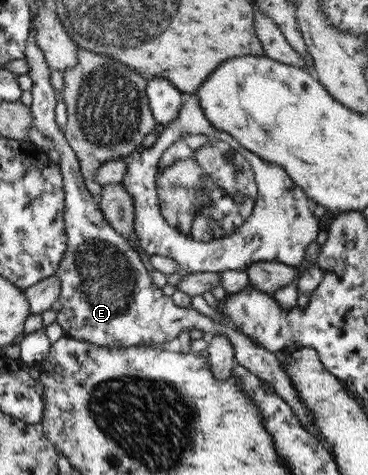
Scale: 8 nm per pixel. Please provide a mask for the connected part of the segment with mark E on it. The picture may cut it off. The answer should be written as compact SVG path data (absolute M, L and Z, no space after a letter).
M30 21L23 59L28 64L26 75L31 79L30 111L33 127L53 143L60 155L58 164L64 190L63 224L67 240L65 252L55 274L60 282L57 300L61 304L61 309L55 311L55 322L62 328L63 334L71 339L95 344L107 350L148 346L149 343L157 346L177 338L180 332L189 331L191 328L197 328L211 337L223 335L225 339L229 339L233 347L235 364L271 386L273 392L293 410L293 414L300 420L300 425L308 433L315 435L324 447L320 432L317 432L312 425L309 411L299 401L276 352L264 350L235 329L214 322L191 306L187 308L176 306L171 301L171 297L164 296L161 289L153 284L139 255L130 247L129 242L115 232L104 219L98 204L83 183L77 157L53 120L55 88L50 83L48 66L35 42L35 33L31 26L34 26L33 21Z

